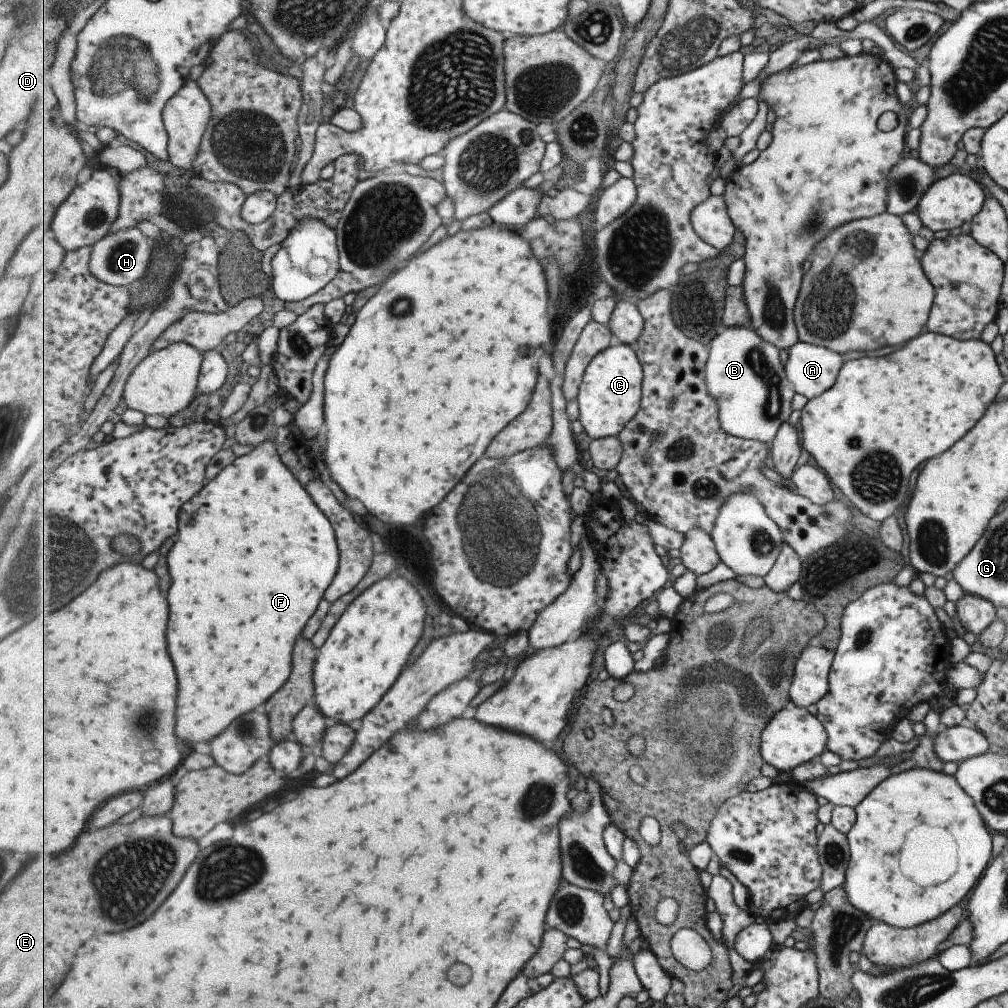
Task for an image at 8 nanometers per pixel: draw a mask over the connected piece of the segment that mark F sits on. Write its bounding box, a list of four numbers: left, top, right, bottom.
[167,436,341,746]

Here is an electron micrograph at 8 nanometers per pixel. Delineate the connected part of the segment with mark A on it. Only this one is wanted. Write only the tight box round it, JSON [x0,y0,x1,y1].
[786,341,843,399]

